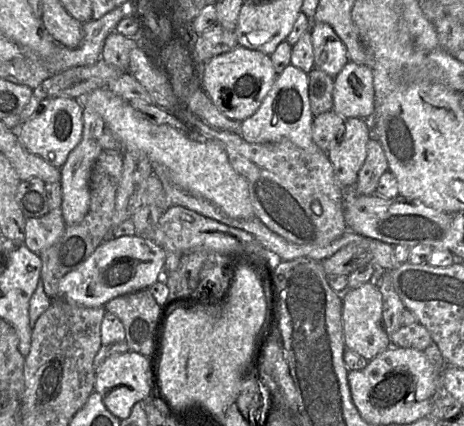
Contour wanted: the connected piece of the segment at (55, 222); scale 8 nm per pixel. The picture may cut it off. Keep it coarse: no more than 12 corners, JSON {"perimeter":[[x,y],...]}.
{"perimeter":[[61,210],[28,218],[24,244],[41,254],[66,230]]}

